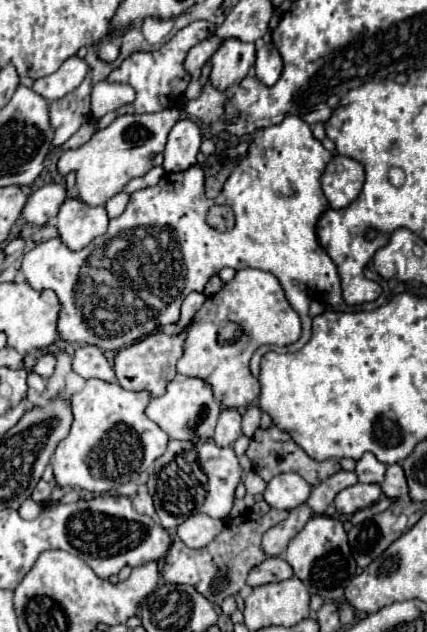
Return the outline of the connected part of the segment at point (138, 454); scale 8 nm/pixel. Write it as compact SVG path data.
M88 379L84 389L70 397L74 415L68 437L56 447L54 477L64 489L88 489L96 495L138 479L164 451L168 435L146 417L152 395L148 391L128 391L118 383Z

